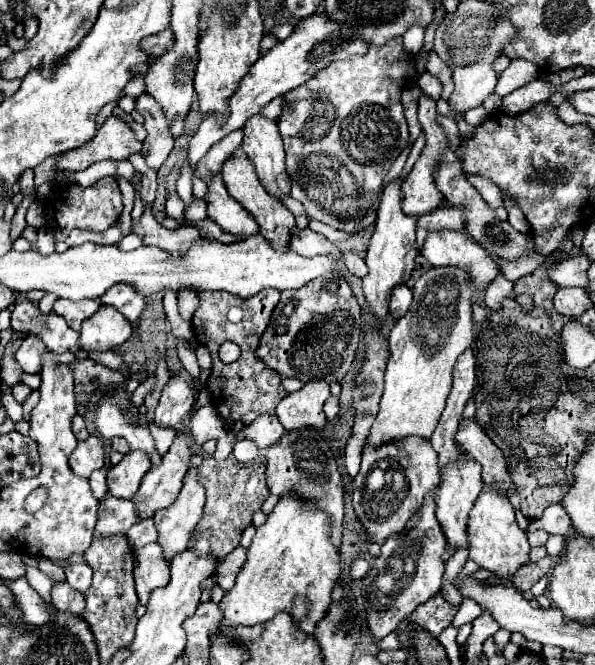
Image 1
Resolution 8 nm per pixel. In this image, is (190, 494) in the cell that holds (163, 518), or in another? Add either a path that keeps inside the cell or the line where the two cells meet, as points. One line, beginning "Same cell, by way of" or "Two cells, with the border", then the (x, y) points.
Same cell, by way of (182, 511)

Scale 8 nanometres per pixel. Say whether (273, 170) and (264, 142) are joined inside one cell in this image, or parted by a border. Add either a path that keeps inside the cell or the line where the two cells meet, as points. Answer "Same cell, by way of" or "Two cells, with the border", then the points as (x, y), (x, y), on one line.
Same cell, by way of (276, 158)

